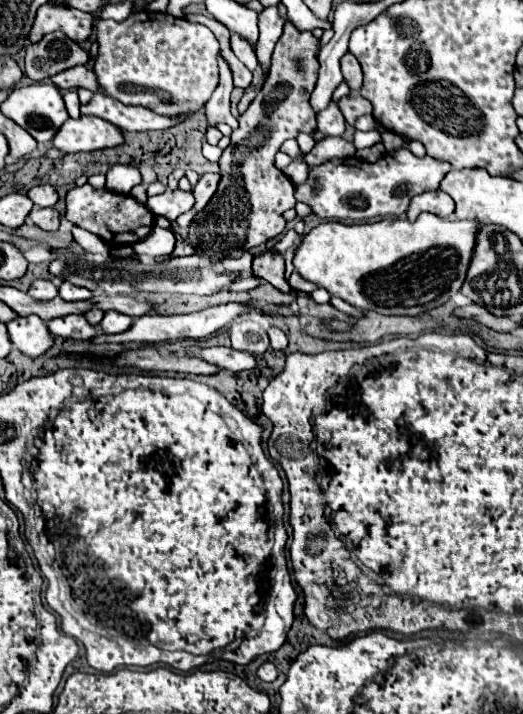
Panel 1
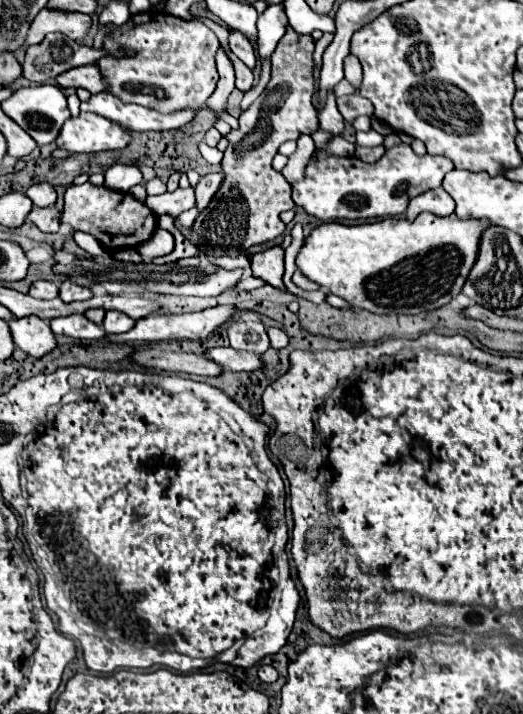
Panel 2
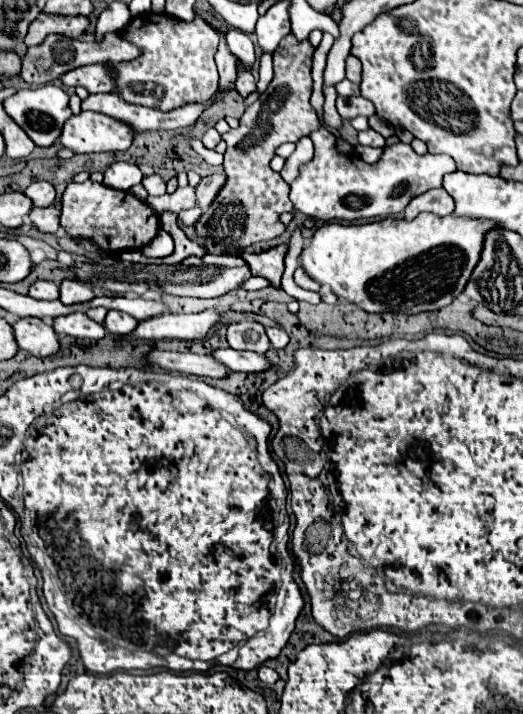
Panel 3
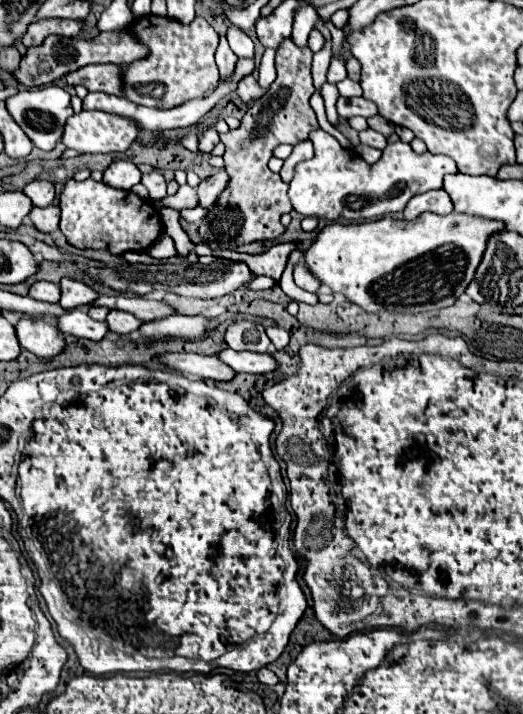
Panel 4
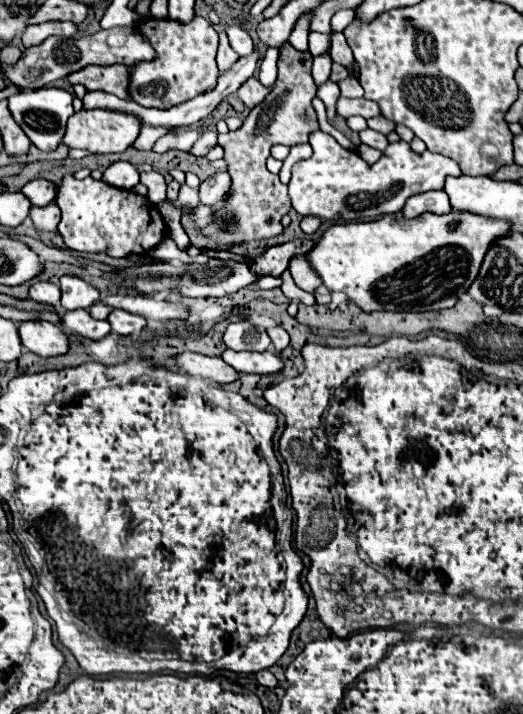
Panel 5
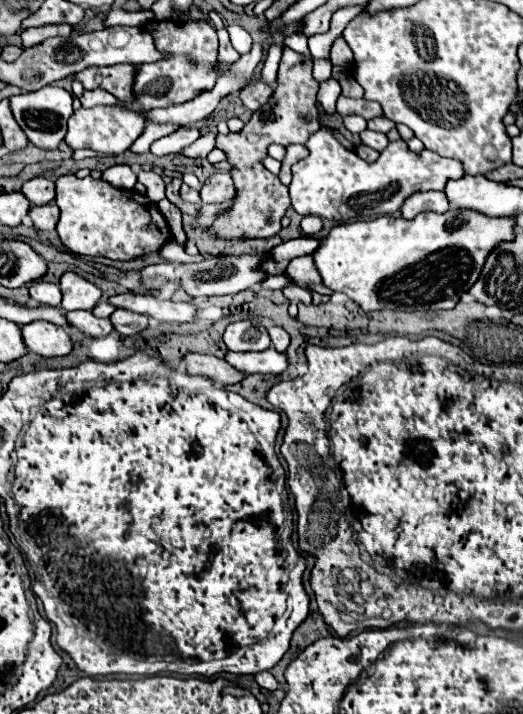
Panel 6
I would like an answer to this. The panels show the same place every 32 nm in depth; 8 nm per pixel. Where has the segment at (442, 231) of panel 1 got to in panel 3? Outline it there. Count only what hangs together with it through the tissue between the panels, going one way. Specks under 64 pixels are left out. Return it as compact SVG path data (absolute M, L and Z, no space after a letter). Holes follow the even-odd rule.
M424 212L424 214L418 214L414 218L414 222L408 222L404 218L386 218L386 220L380 220L380 222L370 222L370 224L350 224L350 226L344 226L344 224L336 224L336 222L330 222L330 224L324 224L320 228L314 230L314 236L310 238L310 244L302 250L300 254L300 266L304 268L304 272L308 276L312 276L312 280L316 280L318 284L326 284L332 288L332 292L356 306L360 306L362 310L366 312L400 312L400 314L418 314L418 312L430 312L430 310L440 310L444 306L448 306L466 286L474 266L478 264L478 258L480 258L480 250L482 250L482 242L484 242L484 234L494 228L496 224L490 222L490 220L476 220L476 218L462 218L462 216L456 216L456 214L450 214L450 216L436 216L436 214L430 214L430 212Z

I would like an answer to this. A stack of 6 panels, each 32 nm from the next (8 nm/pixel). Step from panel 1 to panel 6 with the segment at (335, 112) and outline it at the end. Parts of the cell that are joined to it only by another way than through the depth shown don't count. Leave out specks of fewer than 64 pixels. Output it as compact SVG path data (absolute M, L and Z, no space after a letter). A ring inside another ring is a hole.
M330 78L330 80L326 80L326 82L320 84L318 100L322 102L322 106L324 106L324 110L328 114L336 112L336 100L338 100L338 96L340 96L340 84L338 84L338 80ZM323 129L310 136L308 142L306 142L306 147L309 149L308 158L304 158L304 160L300 160L298 164L292 166L292 182L290 182L292 208L300 216L320 216L320 218L328 218L328 220L334 220L334 222L348 222L348 220L356 220L356 218L362 218L362 216L394 214L402 208L402 204L408 196L416 194L416 192L424 192L424 190L444 190L446 180L464 176L464 170L462 170L458 160L436 156L430 150L424 150L424 152L416 154L406 146L404 140L390 142L382 150L380 158L374 164L364 162L360 156L356 156L354 150L346 150L330 131ZM368 194L380 196L378 206L368 204L368 200L366 200Z

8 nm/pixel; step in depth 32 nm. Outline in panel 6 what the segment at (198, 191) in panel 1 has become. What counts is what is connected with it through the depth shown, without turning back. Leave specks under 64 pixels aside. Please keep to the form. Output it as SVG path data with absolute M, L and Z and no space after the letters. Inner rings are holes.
M216 172L210 176L200 190L200 198L204 204L214 204L214 202L230 202L234 198L234 186L232 178L228 172Z

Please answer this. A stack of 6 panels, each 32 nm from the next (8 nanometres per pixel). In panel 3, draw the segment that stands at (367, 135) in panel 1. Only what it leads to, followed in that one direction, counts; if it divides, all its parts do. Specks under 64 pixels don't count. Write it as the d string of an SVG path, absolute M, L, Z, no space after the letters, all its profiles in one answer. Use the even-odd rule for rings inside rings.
M366 130L366 132L358 132L358 144L362 146L380 146L384 148L384 136L380 136L374 130Z

